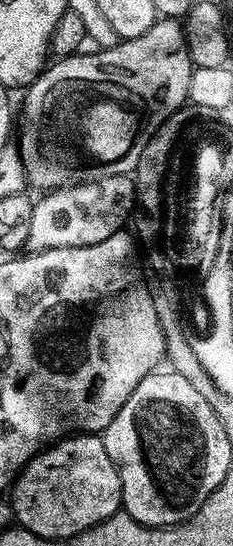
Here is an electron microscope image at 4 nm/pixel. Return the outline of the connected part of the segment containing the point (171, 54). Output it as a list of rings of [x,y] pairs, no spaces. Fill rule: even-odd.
[[[158,18],[147,33],[94,52],[94,55],[74,53],[53,61],[57,63],[50,62],[24,92],[25,108],[21,115],[19,111],[21,164],[26,184],[34,187],[37,193],[136,172],[139,157],[143,149],[147,149],[151,137],[166,119],[186,106],[194,65],[184,26],[176,18]]]

